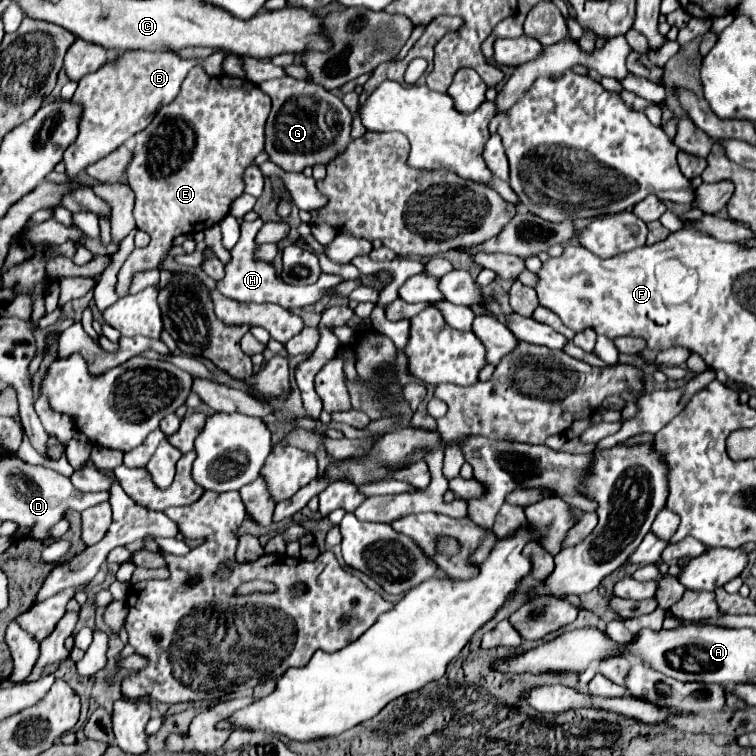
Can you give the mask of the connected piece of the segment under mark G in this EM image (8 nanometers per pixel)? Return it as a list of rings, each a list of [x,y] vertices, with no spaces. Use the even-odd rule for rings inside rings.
[[[282,78],[262,82],[260,88],[272,98],[272,112],[266,122],[266,152],[284,170],[302,172],[306,166],[330,162],[350,144],[352,114],[342,100],[320,84]]]

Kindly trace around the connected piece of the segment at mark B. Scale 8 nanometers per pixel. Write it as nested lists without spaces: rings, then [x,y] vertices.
[[[132,50],[84,76],[72,96],[72,102],[82,106],[82,116],[78,122],[78,136],[64,152],[66,176],[74,178],[82,174],[90,164],[108,156],[136,132],[144,130],[160,106],[172,102],[180,94],[180,86],[192,66],[196,66],[196,60],[184,60],[174,52]]]

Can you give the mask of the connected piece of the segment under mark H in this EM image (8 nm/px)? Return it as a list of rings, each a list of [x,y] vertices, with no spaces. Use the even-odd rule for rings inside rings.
[[[242,220],[242,236],[236,243],[236,246],[230,250],[230,262],[226,264],[226,274],[222,280],[216,282],[216,288],[226,296],[226,298],[232,298],[232,300],[238,300],[238,302],[274,302],[274,304],[282,304],[284,308],[288,310],[294,310],[294,308],[302,308],[302,306],[308,306],[308,304],[314,304],[318,302],[326,290],[330,290],[332,286],[340,284],[342,282],[342,276],[334,276],[334,274],[324,274],[324,282],[316,282],[312,286],[290,286],[282,280],[282,276],[276,274],[276,268],[272,262],[264,262],[264,260],[258,260],[256,258],[256,250],[258,250],[258,244],[256,244],[256,234],[260,232],[262,228],[262,220],[254,220],[254,222],[246,222]]]

